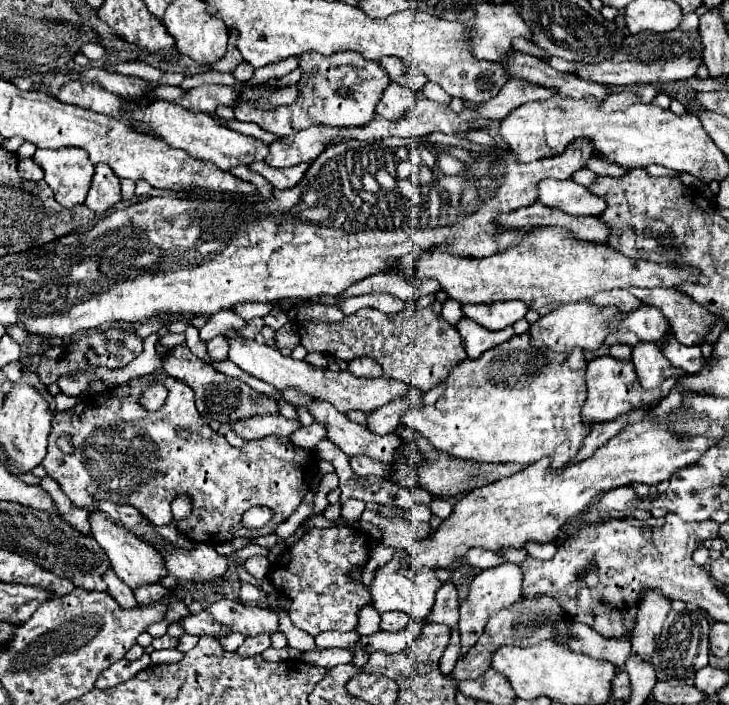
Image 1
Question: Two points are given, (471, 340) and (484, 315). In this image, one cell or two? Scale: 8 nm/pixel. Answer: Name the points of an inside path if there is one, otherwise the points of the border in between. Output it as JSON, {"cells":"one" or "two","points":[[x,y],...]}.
{"cells":"two","points":[[465,317],[471,318],[480,326],[486,327],[486,330],[498,331],[504,330],[508,326],[513,326]]}

